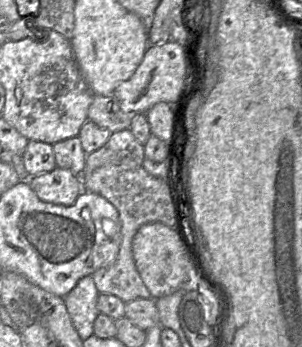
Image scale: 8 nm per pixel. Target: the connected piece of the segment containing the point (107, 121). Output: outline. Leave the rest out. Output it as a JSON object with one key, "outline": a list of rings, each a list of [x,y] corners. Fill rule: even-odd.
{"outline":[[[94,95],[87,112],[87,118],[99,127],[106,128],[113,133],[130,128],[134,114],[136,113],[123,111],[112,95]]]}

